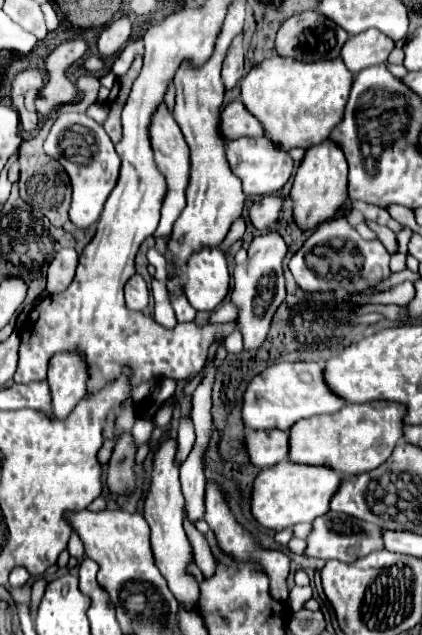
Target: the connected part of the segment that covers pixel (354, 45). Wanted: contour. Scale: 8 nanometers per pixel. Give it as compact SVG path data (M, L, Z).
M372 28L372 30L364 30L362 34L350 36L348 42L342 46L340 56L348 66L348 70L358 74L362 68L382 64L392 48L394 42L388 36L384 36L380 30Z

